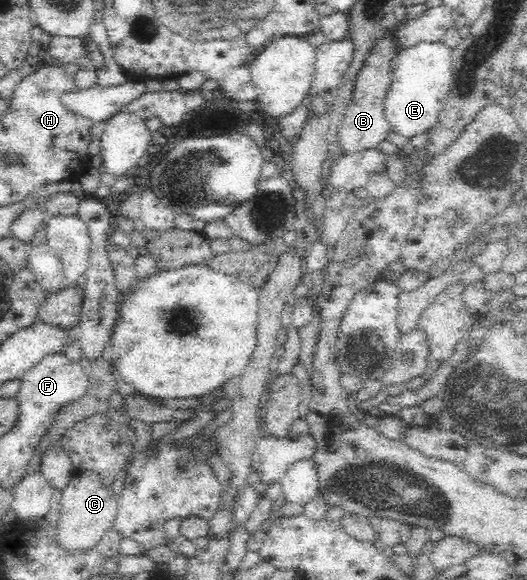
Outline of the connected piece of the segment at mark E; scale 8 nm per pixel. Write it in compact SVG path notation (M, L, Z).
M442 41L421 42L409 48L401 47L392 61L391 82L386 101L386 119L391 129L405 137L427 132L439 118L450 95L453 73L453 49Z

